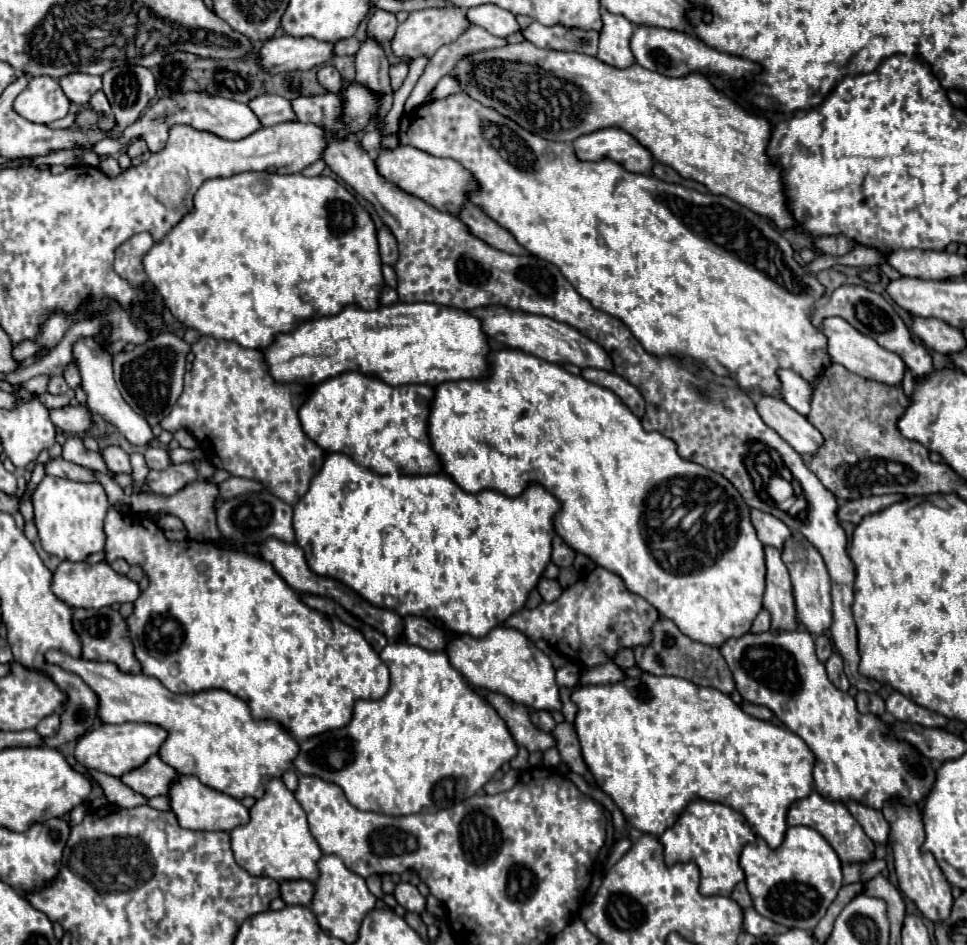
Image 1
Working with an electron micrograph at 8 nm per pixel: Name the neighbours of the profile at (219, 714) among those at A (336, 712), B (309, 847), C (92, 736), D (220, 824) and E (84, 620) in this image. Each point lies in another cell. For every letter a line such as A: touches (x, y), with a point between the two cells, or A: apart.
A: touches (227, 692)
B: touches (264, 782)
C: touches (142, 722)
D: touches (210, 786)
E: touches (111, 662)

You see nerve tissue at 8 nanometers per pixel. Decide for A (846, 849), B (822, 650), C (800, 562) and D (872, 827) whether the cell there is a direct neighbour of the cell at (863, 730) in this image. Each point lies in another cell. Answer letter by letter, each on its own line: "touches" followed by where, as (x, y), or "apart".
A: touches (827, 797)
B: touches (815, 652)
C: touches (807, 630)
D: touches (864, 804)

